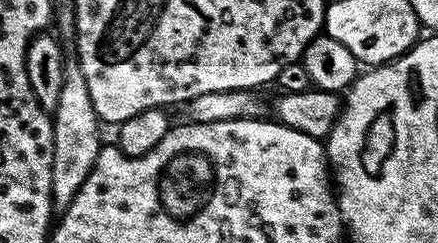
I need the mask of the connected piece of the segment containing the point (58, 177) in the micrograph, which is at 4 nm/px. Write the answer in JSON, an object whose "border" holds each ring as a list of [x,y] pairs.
{"border":[[[71,59],[65,64],[65,83],[61,83],[61,95],[57,97],[57,107],[51,117],[53,127],[53,183],[51,184],[51,208],[62,215],[73,203],[81,183],[89,179],[93,163],[101,148],[99,128],[101,122],[97,111],[93,111],[93,99],[89,99],[89,87],[85,84],[85,75],[81,75],[78,60]]]}

